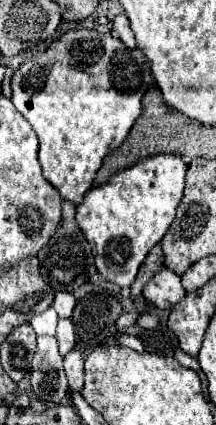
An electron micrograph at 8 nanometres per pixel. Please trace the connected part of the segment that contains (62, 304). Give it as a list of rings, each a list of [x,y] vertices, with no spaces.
[[[56,292],[52,306],[56,308],[58,316],[70,318],[72,312],[74,312],[74,306],[76,306],[76,298],[74,298],[70,292]]]

